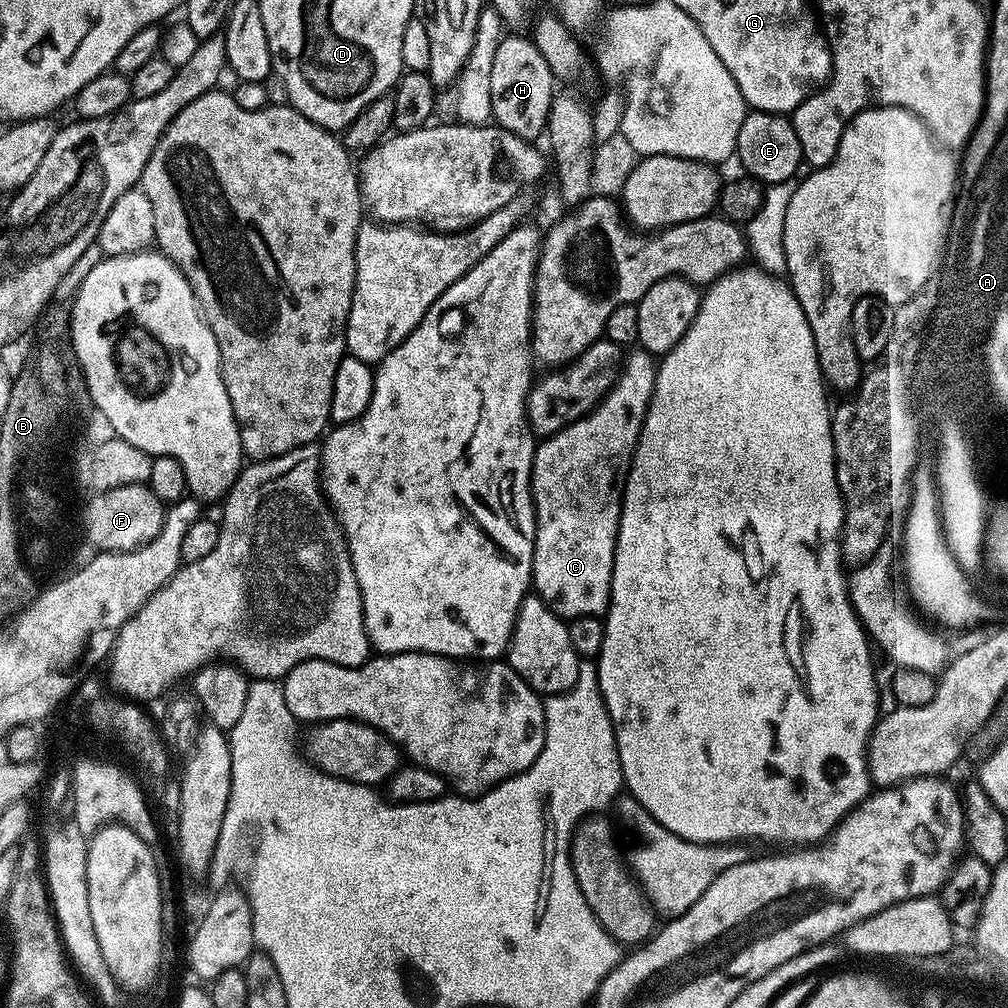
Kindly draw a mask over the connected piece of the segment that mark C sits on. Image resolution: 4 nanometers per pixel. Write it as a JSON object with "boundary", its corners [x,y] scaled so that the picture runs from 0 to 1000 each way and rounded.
{"boundary":[[[638,347],[627,348],[631,349],[625,350],[624,353],[622,350],[618,354],[617,368],[611,374],[611,380],[607,382],[607,386],[599,392],[599,396],[587,408],[582,409],[576,417],[571,417],[568,421],[563,421],[558,427],[554,427],[550,432],[537,436],[533,439],[532,449],[530,450],[530,458],[528,459],[528,500],[532,504],[532,533],[530,534],[530,554],[528,555],[528,583],[531,590],[537,591],[542,597],[542,601],[546,601],[546,605],[550,605],[563,617],[578,611],[598,612],[603,606],[603,598],[607,592],[609,546],[611,545],[611,535],[613,534],[615,503],[619,497],[619,479],[623,473],[623,467],[627,461],[627,452],[631,449],[631,439],[643,410],[653,364],[648,350]]]}

